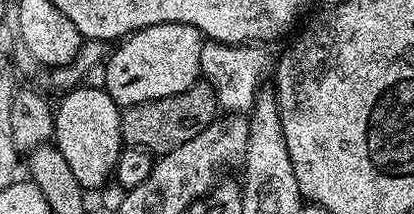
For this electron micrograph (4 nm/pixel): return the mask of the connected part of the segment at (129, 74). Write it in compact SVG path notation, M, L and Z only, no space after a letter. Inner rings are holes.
M179 22L156 24L132 32L110 51L104 63L107 70L104 89L119 106L142 104L155 98L179 94L198 83L202 43L201 32L195 26Z

